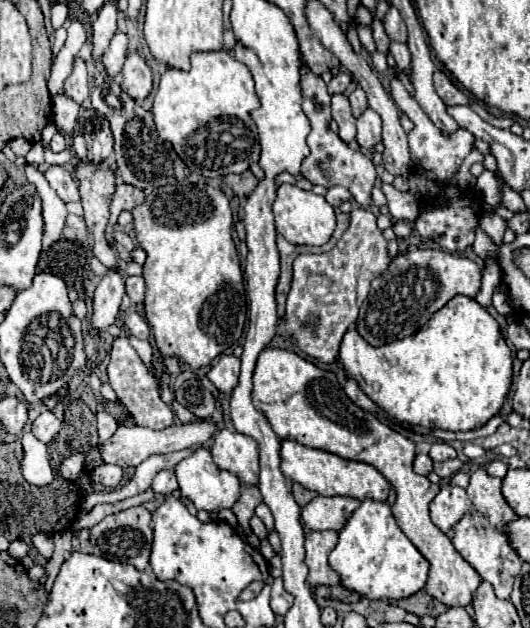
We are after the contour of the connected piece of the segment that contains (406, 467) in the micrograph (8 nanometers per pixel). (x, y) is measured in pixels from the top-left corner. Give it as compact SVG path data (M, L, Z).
M266 348L258 356L252 400L254 406L266 414L272 430L280 438L292 438L304 446L322 448L346 460L372 464L396 490L396 502L392 504L392 512L398 520L398 526L430 562L426 592L446 606L466 606L472 602L472 594L480 586L482 578L456 552L450 538L430 520L428 504L440 492L440 486L432 484L426 476L420 476L412 470L416 458L414 440L398 434L390 426L382 424L376 416L358 408L346 396L334 372L322 370L288 350Z

